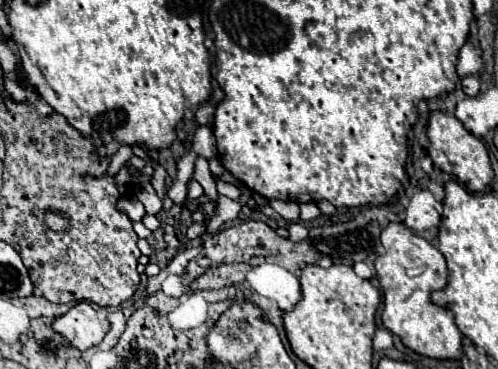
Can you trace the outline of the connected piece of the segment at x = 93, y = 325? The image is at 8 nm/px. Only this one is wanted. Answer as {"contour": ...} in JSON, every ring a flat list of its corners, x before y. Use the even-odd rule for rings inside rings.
{"contour":[[77,303,65,315,53,321,53,331,79,351,91,349,103,341,109,331,109,321,91,303]]}

